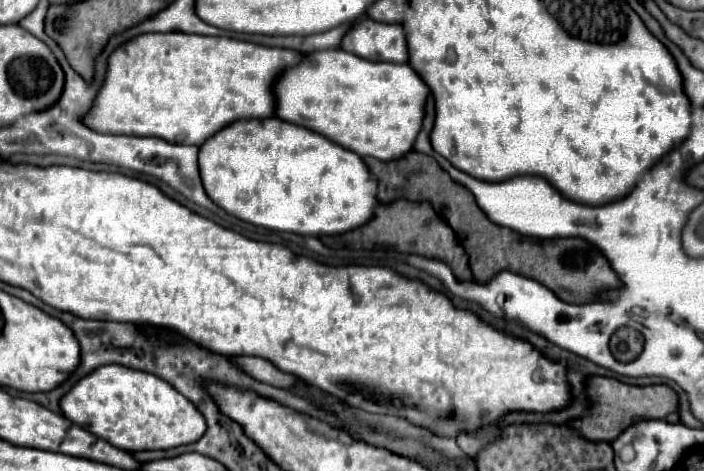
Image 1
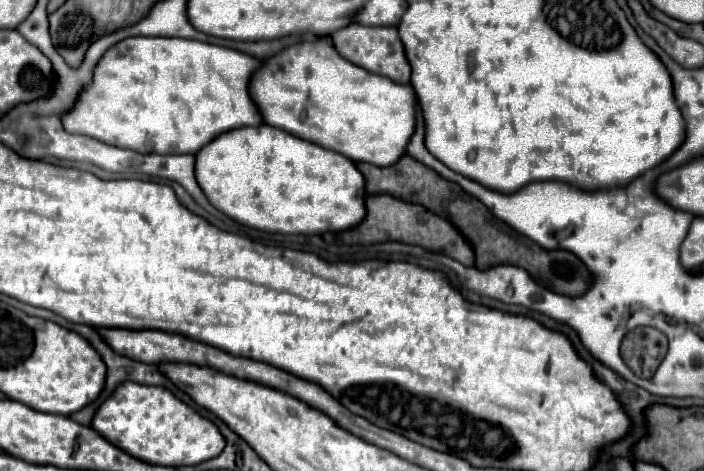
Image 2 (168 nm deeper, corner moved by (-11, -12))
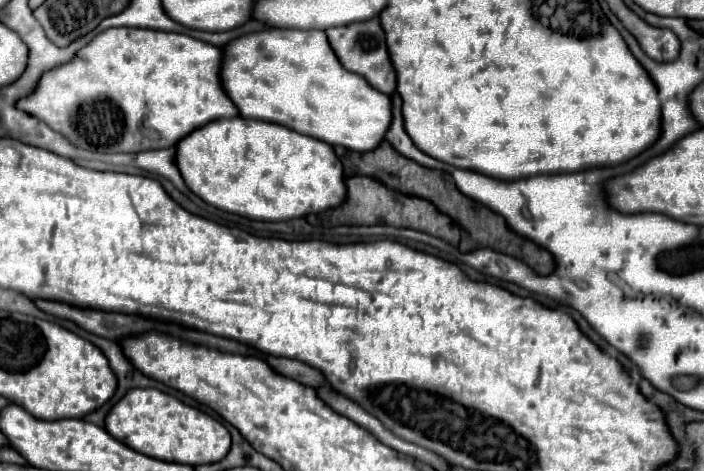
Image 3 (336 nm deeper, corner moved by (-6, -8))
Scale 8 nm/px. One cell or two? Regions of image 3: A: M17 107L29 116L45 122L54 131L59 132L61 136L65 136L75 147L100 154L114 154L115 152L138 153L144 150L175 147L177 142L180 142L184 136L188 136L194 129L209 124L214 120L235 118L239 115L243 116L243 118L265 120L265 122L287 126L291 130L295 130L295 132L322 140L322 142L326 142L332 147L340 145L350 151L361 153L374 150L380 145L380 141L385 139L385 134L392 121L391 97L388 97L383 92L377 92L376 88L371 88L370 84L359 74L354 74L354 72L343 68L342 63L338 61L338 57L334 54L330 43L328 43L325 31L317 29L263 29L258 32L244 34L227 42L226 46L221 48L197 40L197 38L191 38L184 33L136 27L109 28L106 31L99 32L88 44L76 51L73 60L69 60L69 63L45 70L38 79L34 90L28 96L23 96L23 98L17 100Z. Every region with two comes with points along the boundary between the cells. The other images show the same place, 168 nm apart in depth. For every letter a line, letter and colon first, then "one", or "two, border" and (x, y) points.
A: two, border (222, 48), (220, 66), (222, 89), (239, 114)

